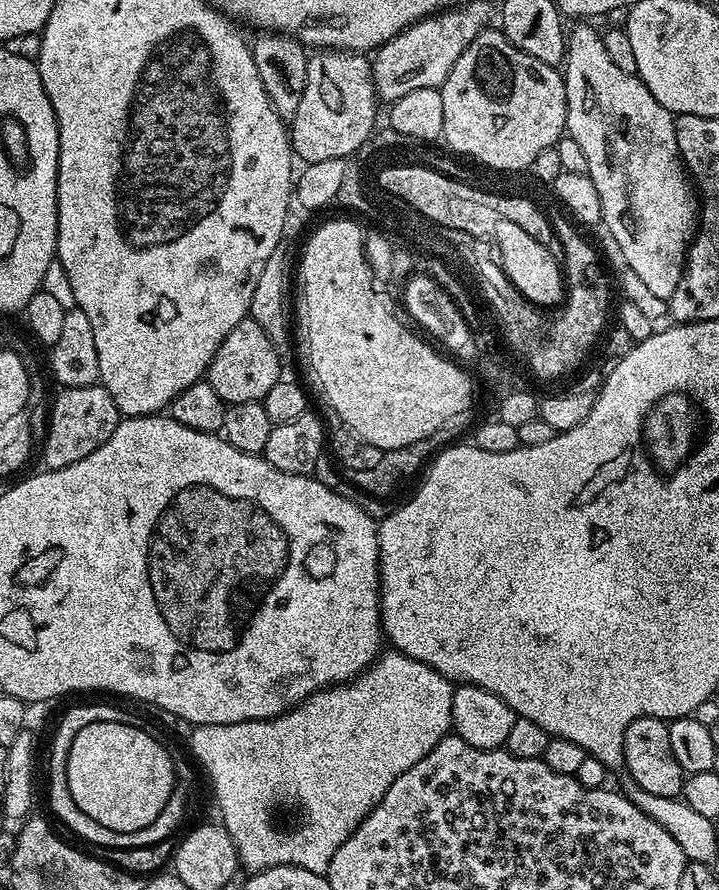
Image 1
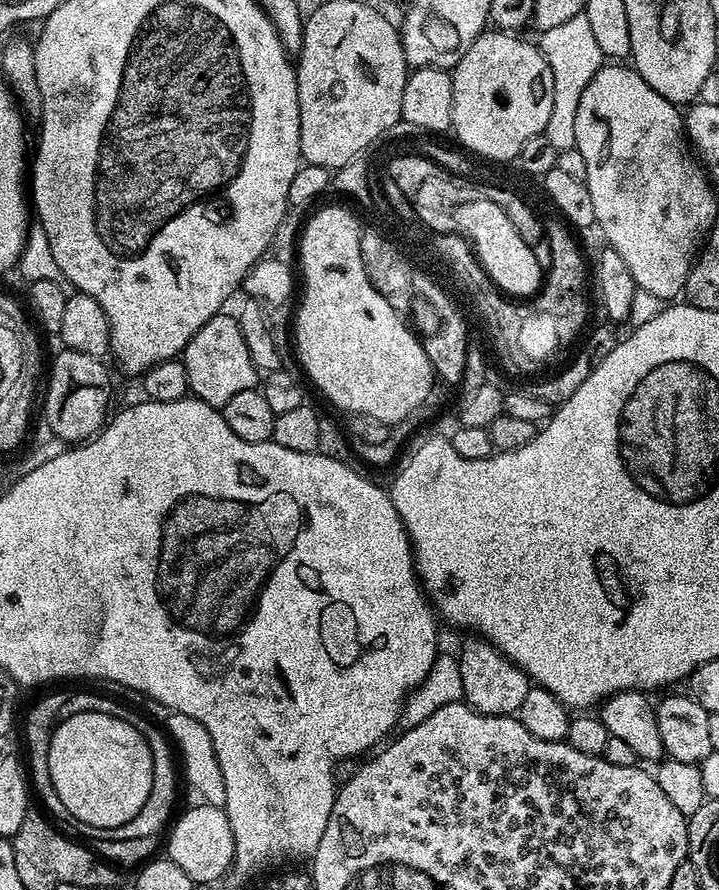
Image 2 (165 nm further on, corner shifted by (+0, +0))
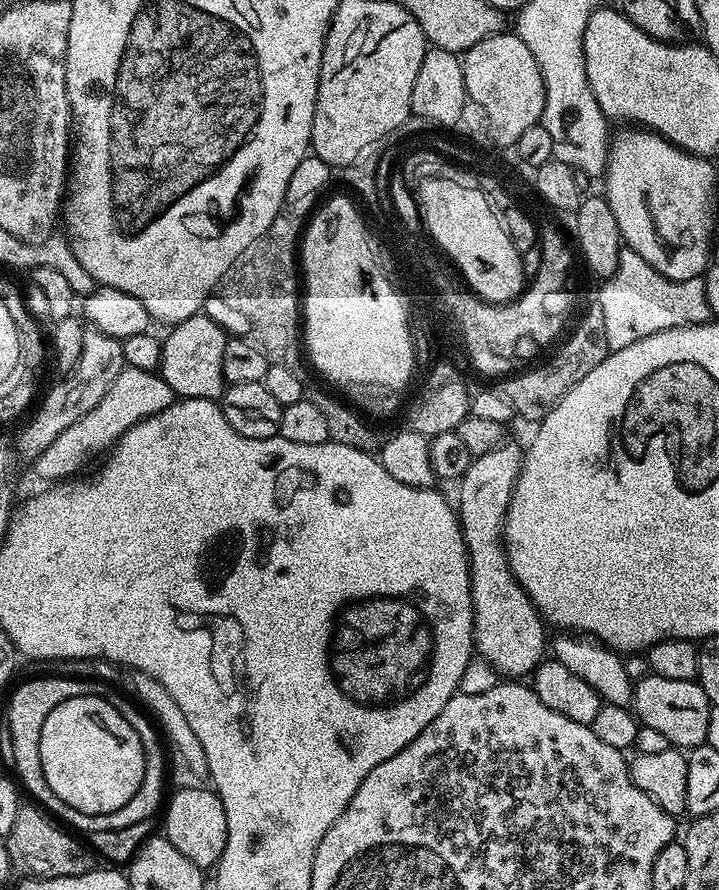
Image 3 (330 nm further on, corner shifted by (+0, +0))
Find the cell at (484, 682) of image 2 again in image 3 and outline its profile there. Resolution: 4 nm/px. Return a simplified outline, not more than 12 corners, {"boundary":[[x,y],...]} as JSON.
{"boundary":[[511,442],[458,482],[473,647],[506,678],[548,646],[514,578],[504,516],[524,465]]}

